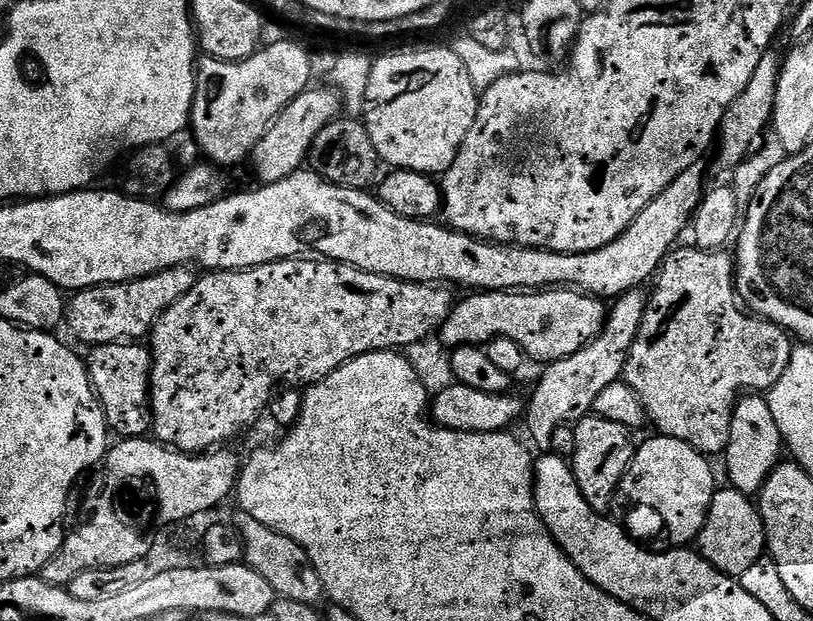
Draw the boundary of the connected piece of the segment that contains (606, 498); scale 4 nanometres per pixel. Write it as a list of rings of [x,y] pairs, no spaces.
[[[589,414],[582,420],[576,421],[575,449],[570,463],[572,473],[578,482],[578,490],[582,490],[582,498],[590,502],[595,512],[604,514],[612,504],[612,496],[617,495],[620,480],[632,464],[634,443],[629,429],[618,426],[618,422],[606,422],[606,418]]]

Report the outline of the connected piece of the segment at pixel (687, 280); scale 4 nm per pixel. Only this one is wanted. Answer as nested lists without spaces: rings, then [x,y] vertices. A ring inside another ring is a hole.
[[[680,246],[669,252],[668,257],[660,265],[658,279],[655,281],[655,284],[657,283],[656,293],[647,297],[648,305],[644,311],[642,326],[638,326],[638,338],[634,338],[634,346],[628,355],[622,377],[624,383],[630,386],[630,390],[634,390],[634,394],[638,394],[638,398],[644,407],[647,423],[653,424],[659,435],[678,438],[709,458],[719,457],[728,449],[730,422],[736,409],[736,401],[740,399],[742,393],[745,390],[752,394],[767,393],[768,389],[776,385],[778,378],[782,378],[782,374],[786,374],[786,366],[790,366],[794,351],[794,340],[789,333],[785,332],[783,328],[779,328],[774,322],[763,319],[742,307],[736,290],[736,266],[733,257],[729,253],[727,256],[726,253],[727,251],[724,250],[707,252],[695,246],[689,246],[689,248]]]

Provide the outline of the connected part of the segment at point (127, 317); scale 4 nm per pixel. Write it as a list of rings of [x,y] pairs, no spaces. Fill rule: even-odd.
[[[191,267],[167,268],[141,280],[128,280],[124,284],[103,284],[97,288],[81,288],[66,304],[66,328],[76,340],[87,346],[136,342],[147,337],[156,319],[174,302],[190,294],[198,276]]]

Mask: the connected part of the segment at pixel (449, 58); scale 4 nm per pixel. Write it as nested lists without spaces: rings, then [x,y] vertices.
[[[451,47],[392,52],[373,63],[362,123],[385,165],[405,172],[443,174],[474,126],[477,103],[478,89]]]

